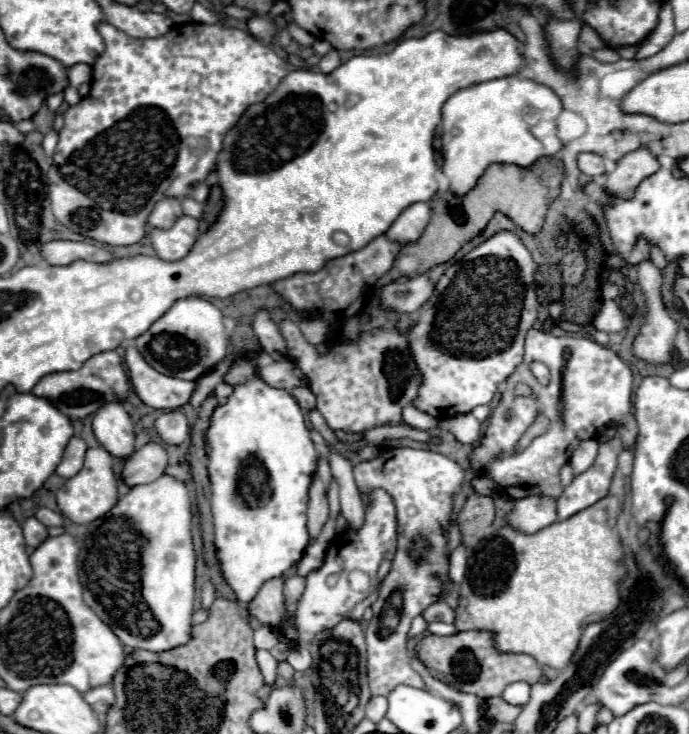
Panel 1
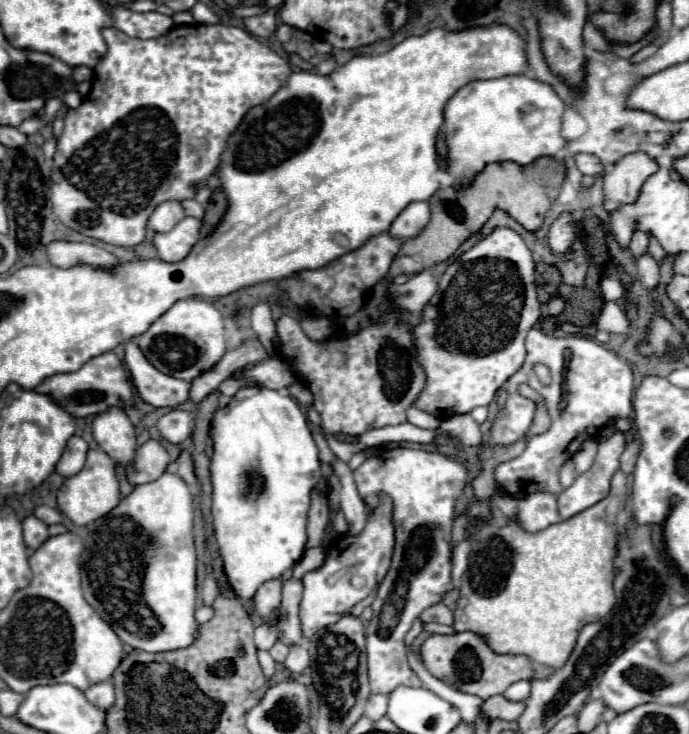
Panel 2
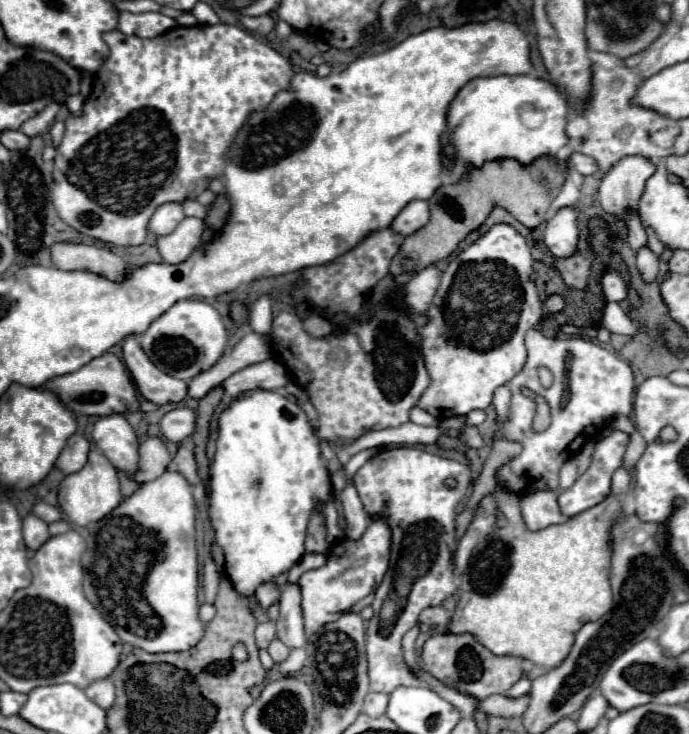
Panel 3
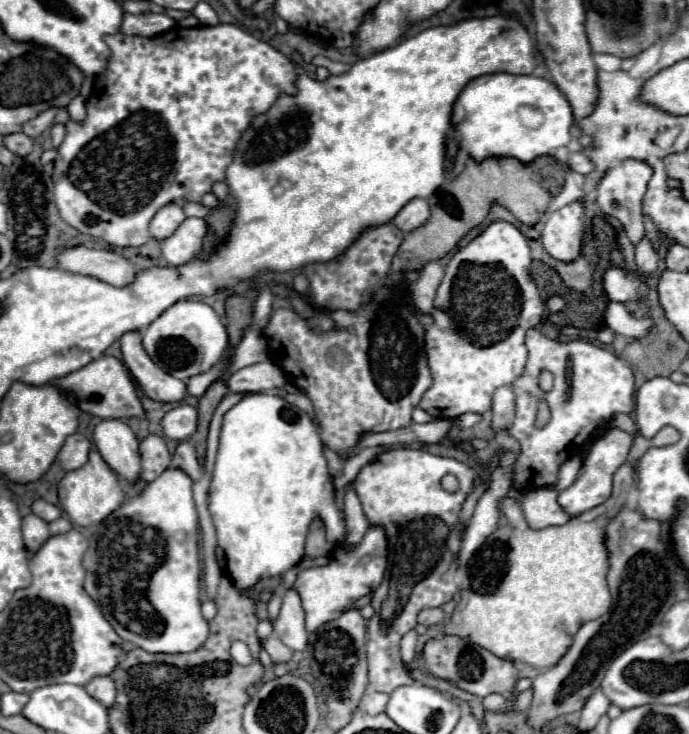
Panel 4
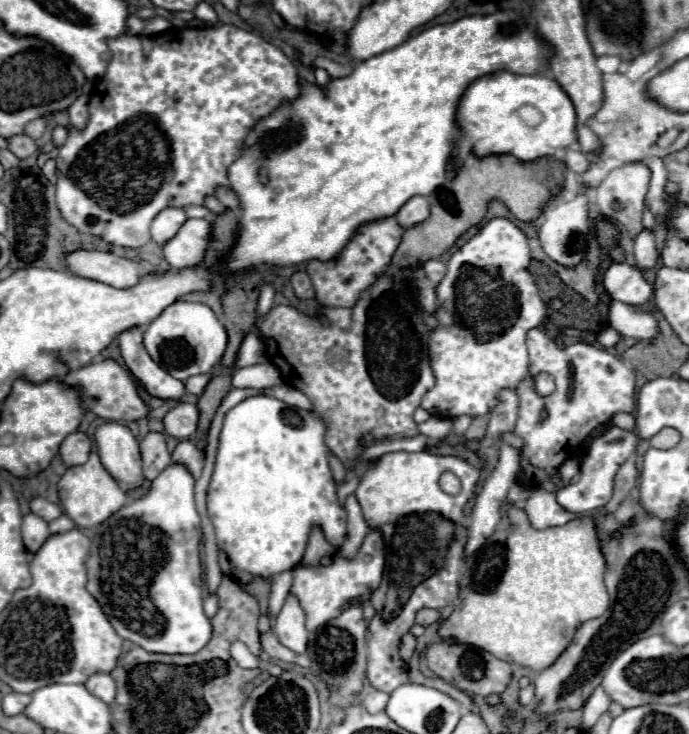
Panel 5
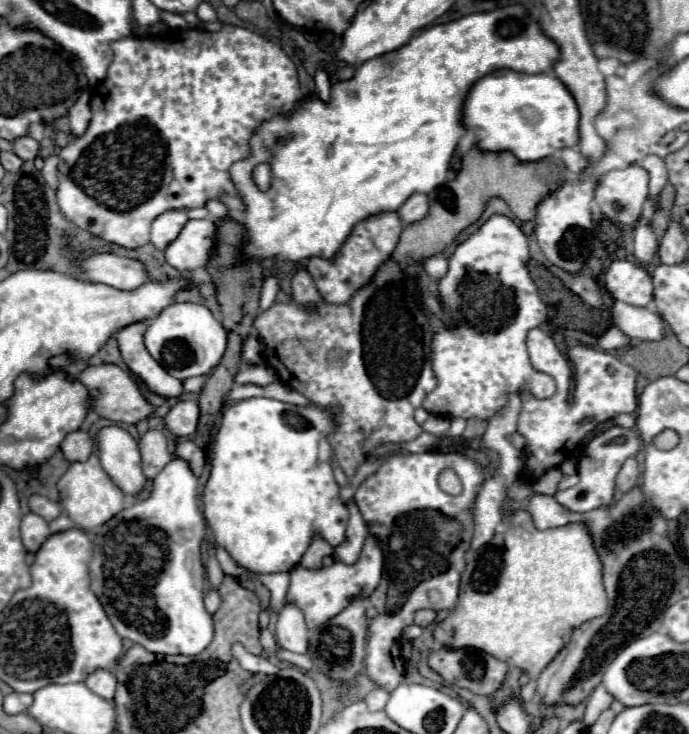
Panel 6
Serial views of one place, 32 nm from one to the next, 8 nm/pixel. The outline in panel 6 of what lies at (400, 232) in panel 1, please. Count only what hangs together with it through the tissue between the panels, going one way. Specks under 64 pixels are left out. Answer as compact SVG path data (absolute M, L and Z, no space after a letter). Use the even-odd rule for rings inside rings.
M412 194L398 210L400 222L404 226L412 224L412 222L418 222L428 214L428 208L430 208L430 204L428 204L428 196L426 194Z

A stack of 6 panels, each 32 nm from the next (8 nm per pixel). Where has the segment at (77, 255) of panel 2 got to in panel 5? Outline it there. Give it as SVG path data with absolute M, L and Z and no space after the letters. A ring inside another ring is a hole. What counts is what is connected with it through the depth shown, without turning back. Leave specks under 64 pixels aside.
M76 250L64 256L64 266L84 278L92 278L114 288L130 288L140 280L138 264L112 252Z

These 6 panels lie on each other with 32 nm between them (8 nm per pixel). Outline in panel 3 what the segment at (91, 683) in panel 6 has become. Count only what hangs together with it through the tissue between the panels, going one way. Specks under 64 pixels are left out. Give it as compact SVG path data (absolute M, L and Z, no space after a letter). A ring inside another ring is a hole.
M108 678L92 682L84 692L92 702L100 704L100 708L104 710L108 710L114 704L114 684Z

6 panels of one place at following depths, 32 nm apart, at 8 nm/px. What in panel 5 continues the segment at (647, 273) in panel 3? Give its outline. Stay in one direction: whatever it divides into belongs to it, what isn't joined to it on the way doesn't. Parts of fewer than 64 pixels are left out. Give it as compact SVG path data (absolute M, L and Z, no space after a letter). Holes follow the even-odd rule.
M642 230L636 236L634 256L636 256L636 264L638 264L640 270L656 268L656 262L658 262L660 254L658 254L658 248L656 248L656 242L654 242L654 234L650 230Z

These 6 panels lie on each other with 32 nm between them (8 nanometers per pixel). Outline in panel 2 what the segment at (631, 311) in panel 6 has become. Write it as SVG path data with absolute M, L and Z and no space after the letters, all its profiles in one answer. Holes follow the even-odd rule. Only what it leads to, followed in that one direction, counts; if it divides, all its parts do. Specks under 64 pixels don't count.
M606 302L604 304L604 308L602 308L602 312L596 320L596 328L604 330L604 332L616 332L616 334L628 334L630 332L628 318L616 302Z

